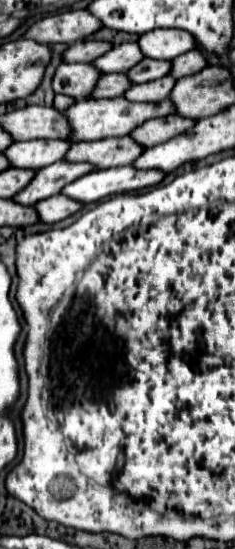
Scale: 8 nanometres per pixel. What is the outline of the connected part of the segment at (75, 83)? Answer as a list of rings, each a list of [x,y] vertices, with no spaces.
[[[62,63],[56,69],[52,87],[56,93],[70,95],[72,99],[90,99],[102,71],[88,63]]]

